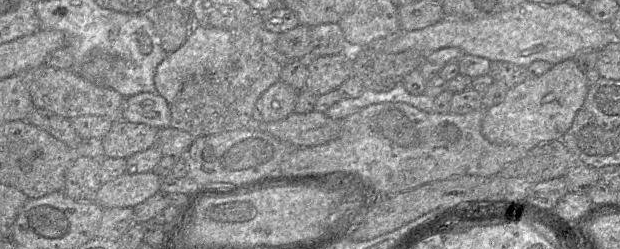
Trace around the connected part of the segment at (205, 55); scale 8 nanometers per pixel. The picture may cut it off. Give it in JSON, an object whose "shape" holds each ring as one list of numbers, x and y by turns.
{"shape":[[197,25,190,31,184,44,158,65,154,75,156,93,171,105,182,85,188,78,197,75,214,74,227,70,233,56,233,32,219,28,205,28]]}

